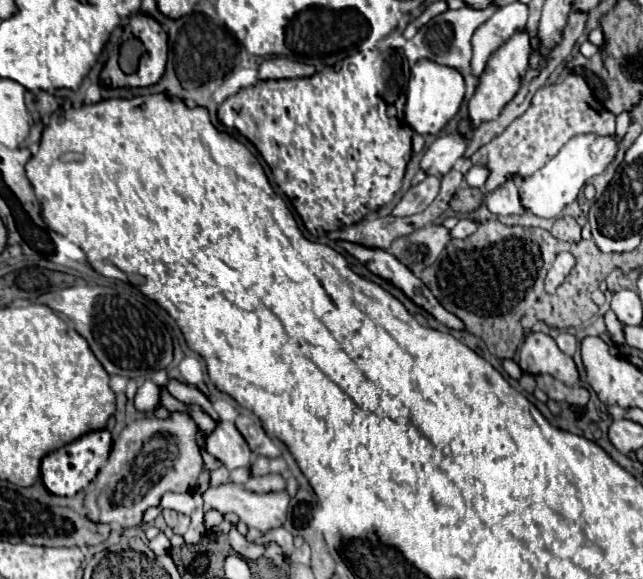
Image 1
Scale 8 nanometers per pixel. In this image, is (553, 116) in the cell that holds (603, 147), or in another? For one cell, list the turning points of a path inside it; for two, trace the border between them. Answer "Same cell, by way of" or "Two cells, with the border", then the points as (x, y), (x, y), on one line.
Two cells, with the border (537, 170), (543, 168), (547, 162), (555, 158), (561, 151), (561, 148), (573, 136), (583, 134), (592, 134), (600, 137), (614, 136)

